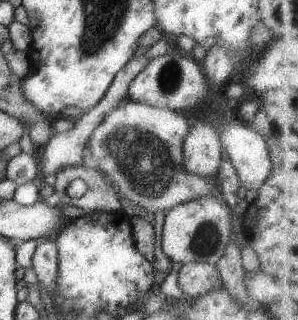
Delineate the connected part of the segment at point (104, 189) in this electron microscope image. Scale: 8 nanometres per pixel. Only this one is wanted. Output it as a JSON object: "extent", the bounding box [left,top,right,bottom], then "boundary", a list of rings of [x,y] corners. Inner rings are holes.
{"extent":[52,167,122,213],"boundary":[[[80,167],[61,169],[56,175],[53,185],[52,199],[64,205],[75,207],[82,213],[121,213],[122,206],[114,190],[106,183],[98,170]],[[73,180],[82,180],[86,185],[86,192],[80,198],[69,198],[66,187]]]}

